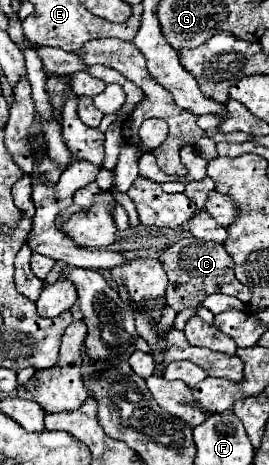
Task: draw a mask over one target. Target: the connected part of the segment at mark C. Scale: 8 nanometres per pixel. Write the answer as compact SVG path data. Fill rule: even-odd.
M182 238L174 246L162 252L160 262L168 274L168 290L166 290L166 300L168 306L176 312L184 308L196 308L204 302L206 296L210 294L228 294L244 304L250 302L250 290L236 280L234 270L232 270L232 258L224 250L222 244L216 242L200 242L196 238Z

